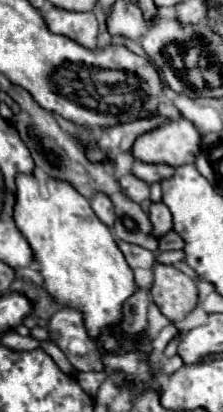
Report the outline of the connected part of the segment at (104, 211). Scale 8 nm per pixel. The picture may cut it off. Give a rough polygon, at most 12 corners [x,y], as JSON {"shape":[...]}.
{"shape":[[93,195],[91,209],[113,227],[115,211],[109,195]]}

